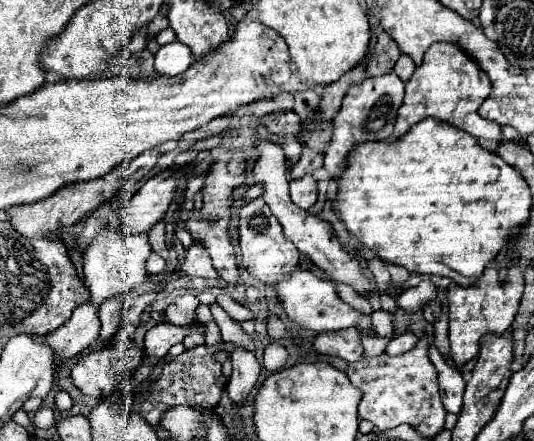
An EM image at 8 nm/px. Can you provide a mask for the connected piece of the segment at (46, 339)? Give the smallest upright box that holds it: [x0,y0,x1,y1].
[33,303,99,365]

